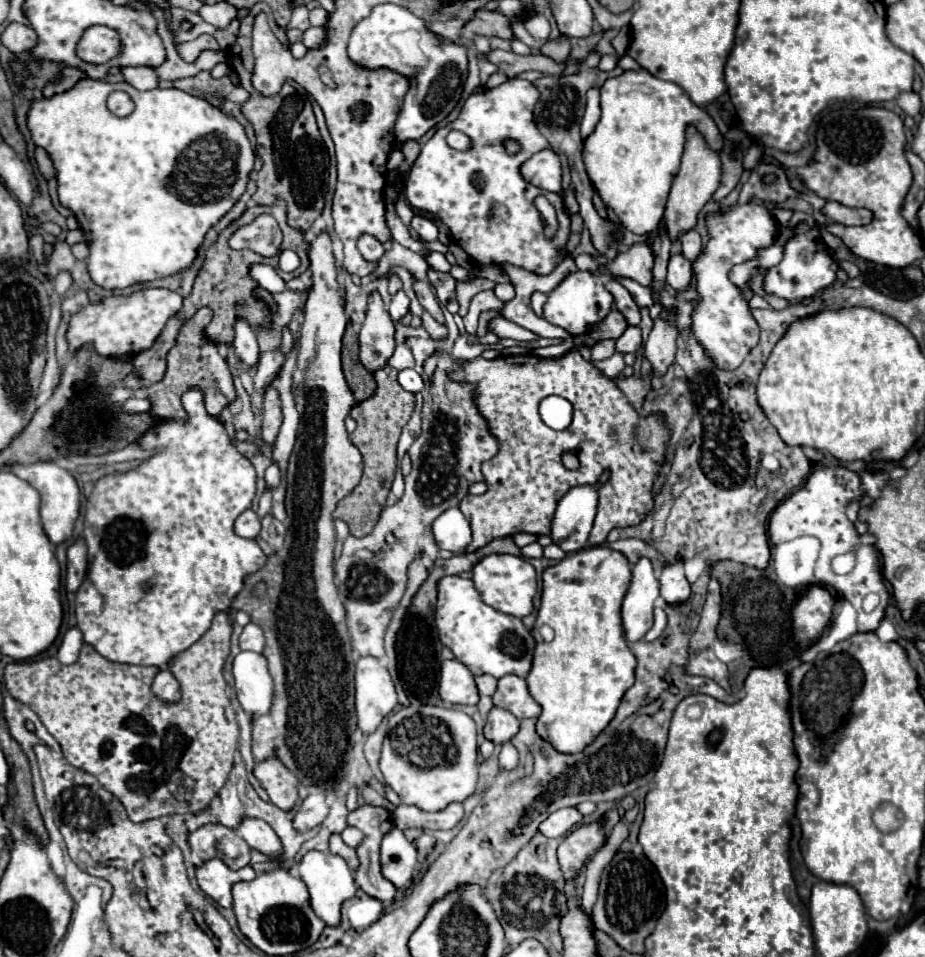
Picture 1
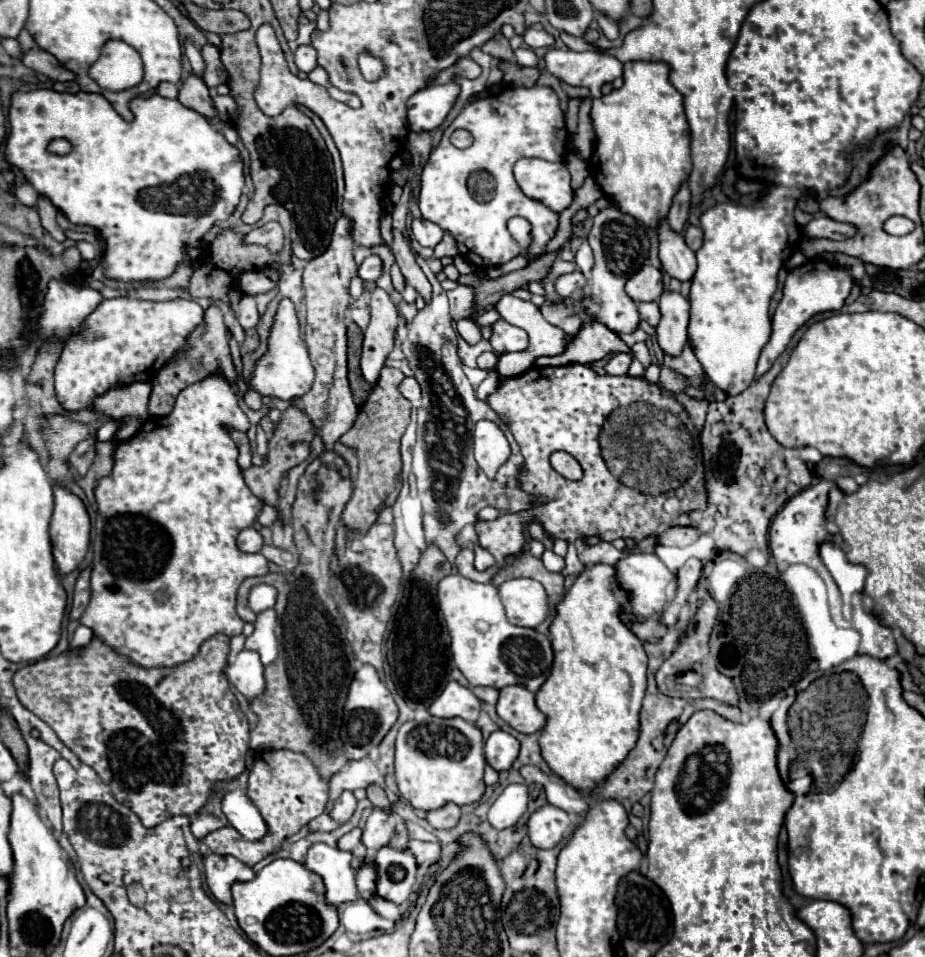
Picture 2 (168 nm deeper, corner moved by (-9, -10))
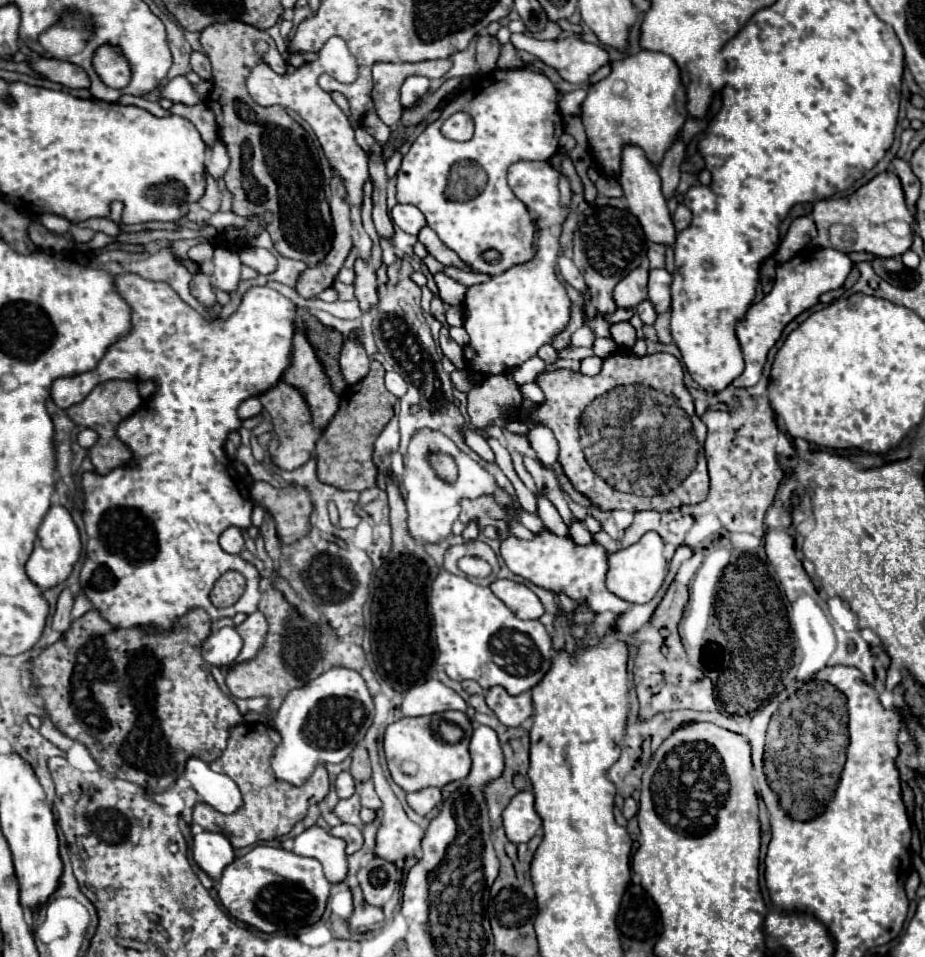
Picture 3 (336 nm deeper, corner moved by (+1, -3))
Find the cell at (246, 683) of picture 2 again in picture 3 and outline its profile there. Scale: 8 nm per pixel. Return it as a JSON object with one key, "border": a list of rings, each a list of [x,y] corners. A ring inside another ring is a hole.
{"border":[[[224,627],[212,633],[202,645],[202,657],[208,665],[230,669],[242,651],[242,637],[234,627]]]}

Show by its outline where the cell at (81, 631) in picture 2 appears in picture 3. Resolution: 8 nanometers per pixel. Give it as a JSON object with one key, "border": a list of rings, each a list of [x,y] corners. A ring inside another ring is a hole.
{"border":[[[76,593],[76,601],[74,601],[74,609],[72,609],[72,619],[80,619],[90,609],[92,609],[90,601],[82,593]]]}

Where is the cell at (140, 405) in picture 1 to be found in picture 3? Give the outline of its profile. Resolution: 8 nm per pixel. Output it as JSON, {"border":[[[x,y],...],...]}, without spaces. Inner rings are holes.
{"border":[[[82,429],[78,433],[78,443],[80,443],[80,447],[90,449],[96,443],[96,431],[94,429]]]}

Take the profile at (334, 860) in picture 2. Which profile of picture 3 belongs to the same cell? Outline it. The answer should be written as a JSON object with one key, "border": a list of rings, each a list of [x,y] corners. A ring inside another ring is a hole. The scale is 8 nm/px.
{"border":[[[320,827],[304,829],[294,839],[294,853],[302,857],[314,857],[322,863],[324,875],[328,883],[340,883],[346,877],[348,863],[346,863],[346,841],[332,837],[328,831]]]}

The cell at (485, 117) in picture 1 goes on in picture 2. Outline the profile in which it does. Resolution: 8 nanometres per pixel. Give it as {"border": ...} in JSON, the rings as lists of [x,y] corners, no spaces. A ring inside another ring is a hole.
{"border":[[[548,86],[506,88],[496,96],[472,100],[458,118],[444,130],[436,150],[430,152],[420,176],[420,214],[424,220],[438,224],[456,240],[462,258],[474,266],[500,266],[518,256],[522,250],[510,236],[506,222],[512,216],[522,216],[532,224],[530,256],[538,256],[546,242],[554,236],[558,214],[544,204],[524,196],[512,176],[512,166],[520,158],[544,158],[548,162],[562,162],[570,150],[570,132],[564,124],[564,112],[556,92]],[[456,128],[472,132],[474,144],[470,148],[456,148],[450,144],[450,134]]]}

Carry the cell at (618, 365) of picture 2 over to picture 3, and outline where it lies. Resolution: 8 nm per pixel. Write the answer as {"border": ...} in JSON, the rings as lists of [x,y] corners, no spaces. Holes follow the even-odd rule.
{"border":[[[592,355],[592,357],[582,359],[580,371],[582,371],[584,375],[598,375],[598,371],[600,371],[600,369],[602,369],[602,359],[600,359],[600,357]]]}

